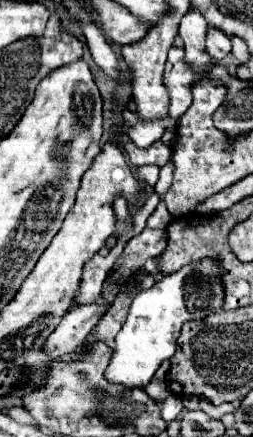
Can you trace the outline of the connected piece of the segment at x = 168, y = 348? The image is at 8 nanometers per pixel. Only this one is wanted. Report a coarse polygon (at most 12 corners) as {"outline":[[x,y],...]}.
{"outline":[[204,258],[134,296],[108,382],[148,386],[180,326],[220,312]]}

